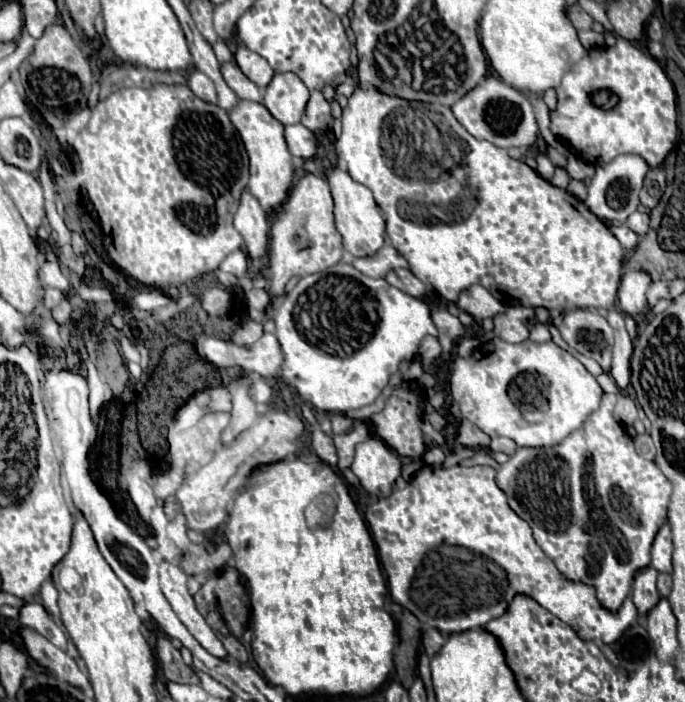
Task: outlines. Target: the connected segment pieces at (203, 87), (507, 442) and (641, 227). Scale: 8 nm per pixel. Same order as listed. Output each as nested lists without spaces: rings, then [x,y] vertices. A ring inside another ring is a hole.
[[[194,70],[188,78],[188,86],[190,90],[204,102],[208,104],[216,104],[216,88],[214,82],[210,78],[206,78],[206,74],[202,74],[200,70]]]
[[[492,438],[492,444],[490,444],[492,452],[504,452],[508,456],[512,456],[516,452],[516,448],[518,446],[510,438]]]
[[[636,210],[634,214],[628,216],[628,220],[624,222],[630,230],[634,230],[638,236],[644,236],[648,232],[648,224],[650,224],[650,216],[648,212],[642,212],[642,210]]]

